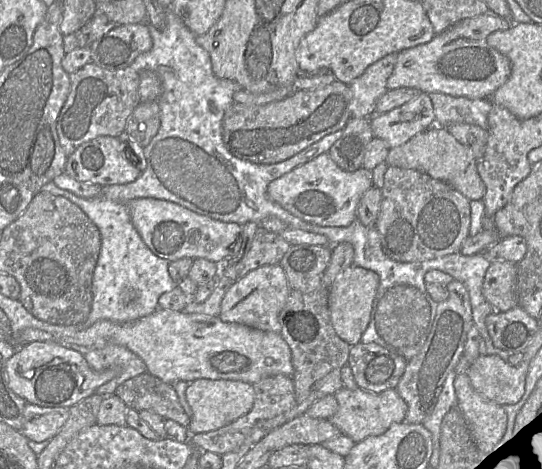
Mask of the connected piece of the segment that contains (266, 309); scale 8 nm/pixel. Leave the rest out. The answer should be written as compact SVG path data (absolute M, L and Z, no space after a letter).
M280 264L265 265L248 272L225 293L218 317L223 322L281 334L279 315L289 294L288 280Z

